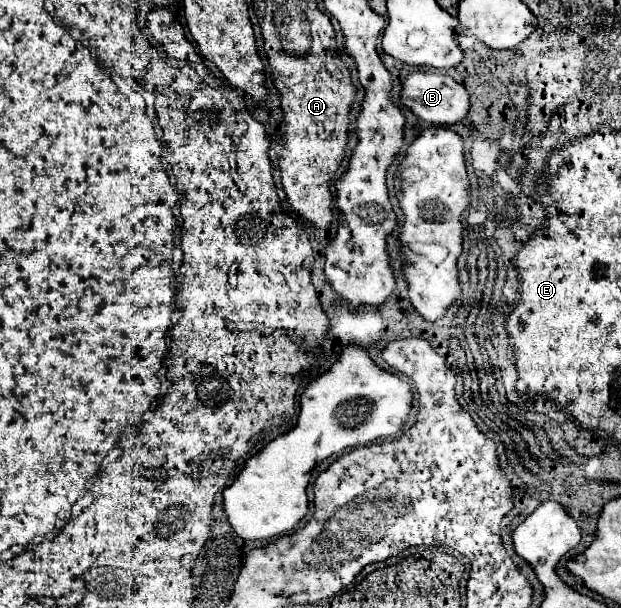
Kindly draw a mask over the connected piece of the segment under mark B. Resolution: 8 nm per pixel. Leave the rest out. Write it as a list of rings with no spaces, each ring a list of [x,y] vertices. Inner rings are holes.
[[[411,72],[403,82],[403,90],[401,90],[401,104],[407,106],[415,116],[419,116],[421,120],[429,122],[429,124],[439,124],[439,126],[451,126],[451,124],[459,124],[467,118],[471,102],[469,102],[469,92],[465,90],[465,86],[461,86],[459,82],[455,82],[451,76],[447,74],[439,74],[439,72]]]

